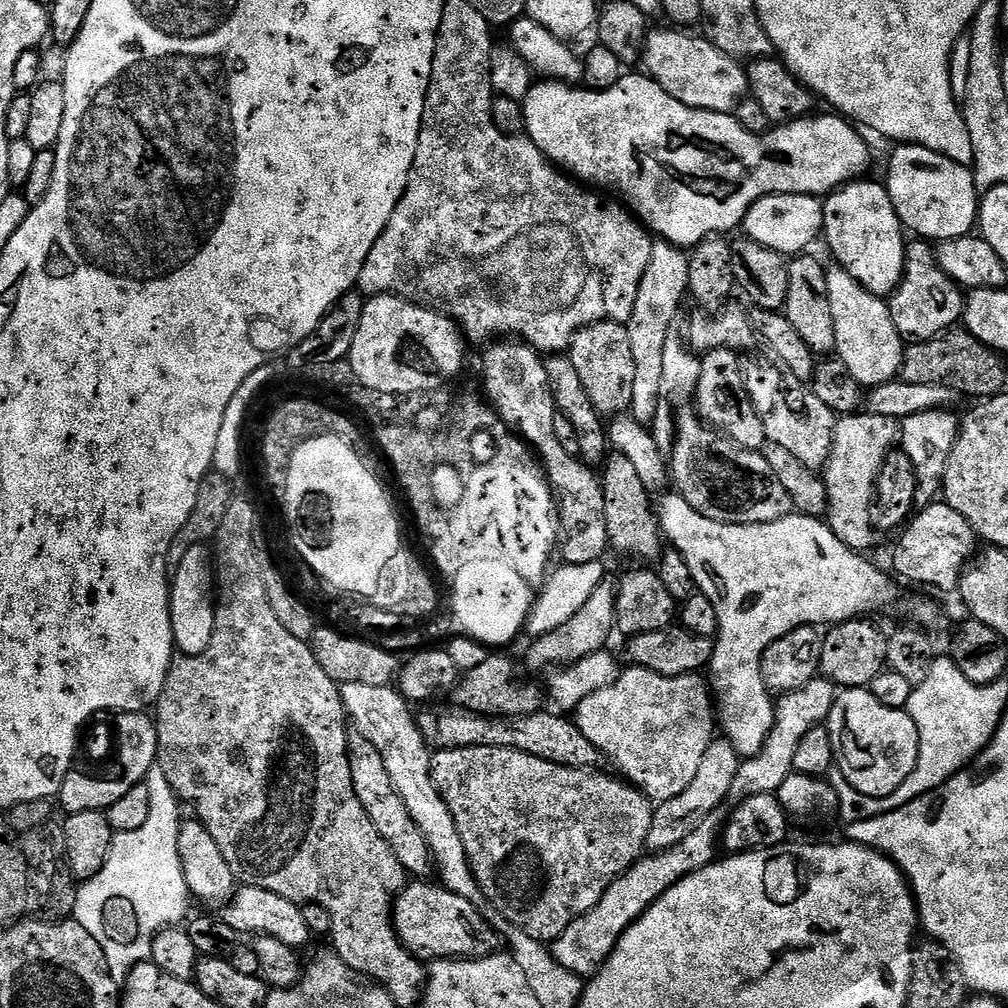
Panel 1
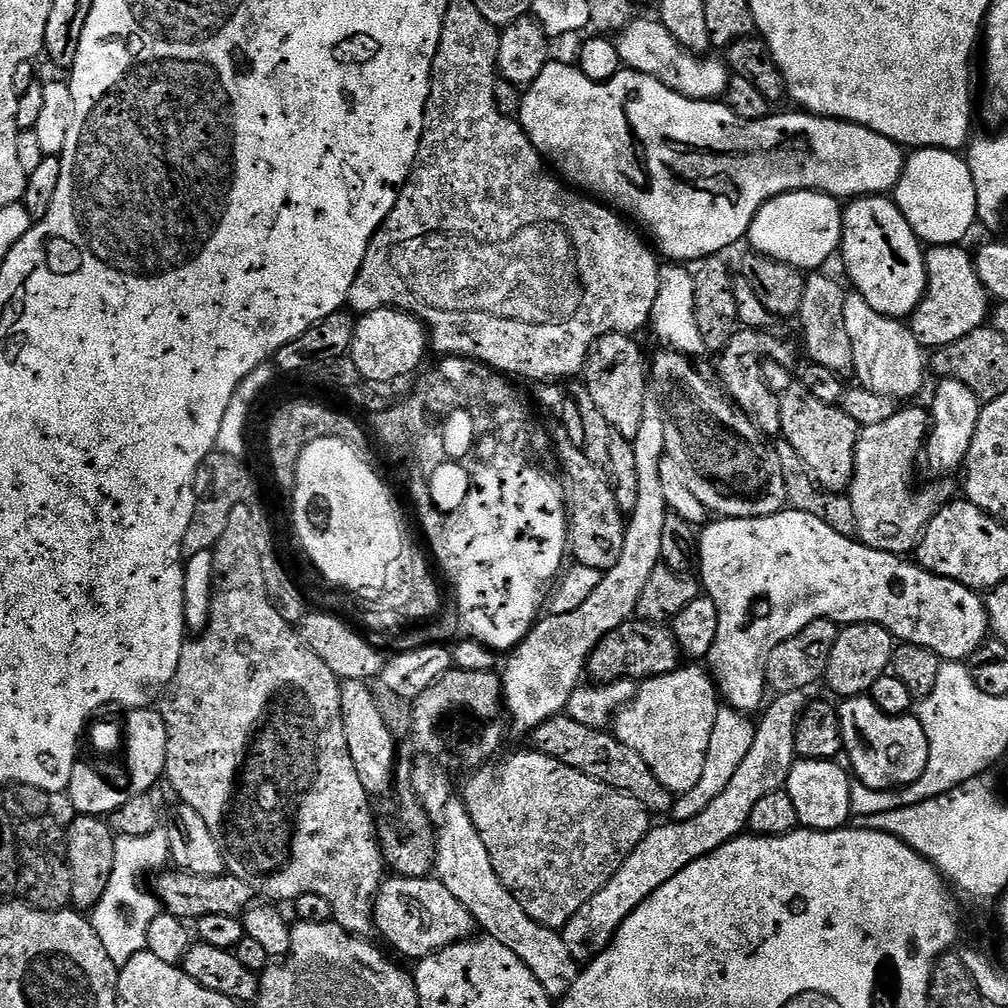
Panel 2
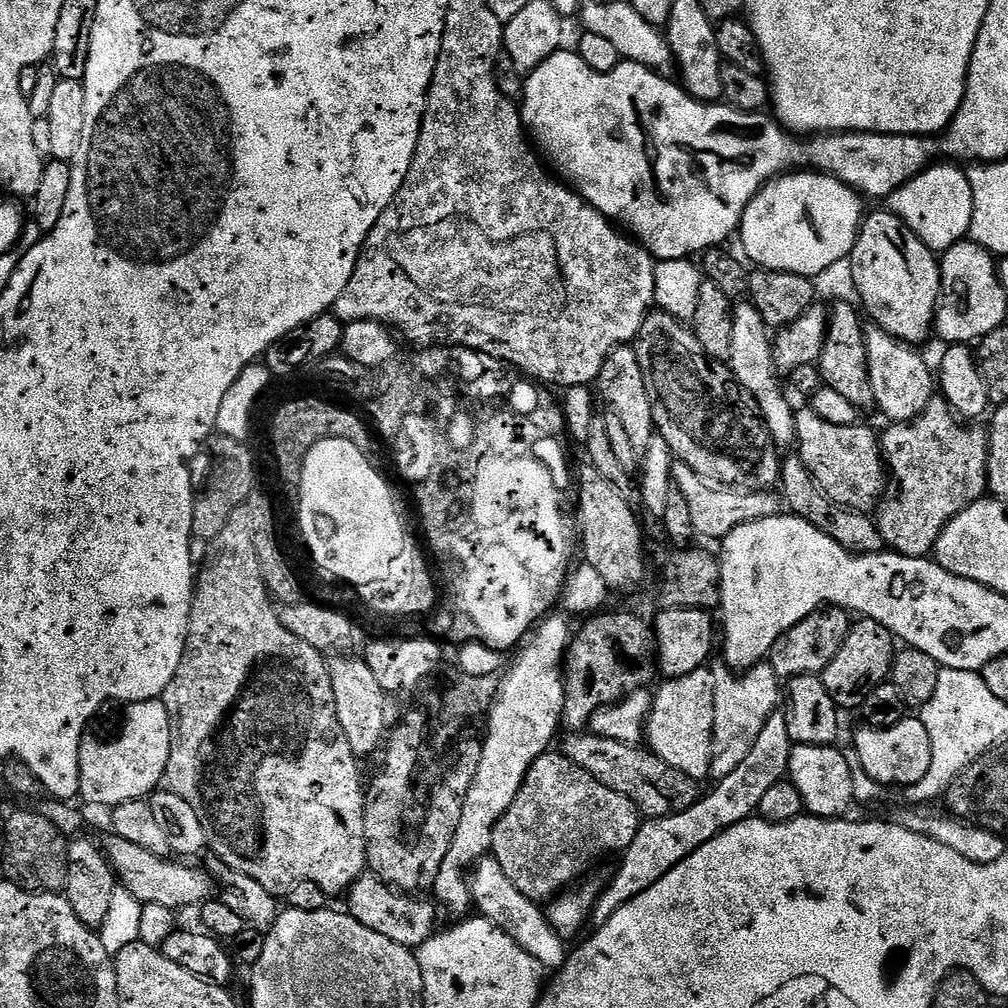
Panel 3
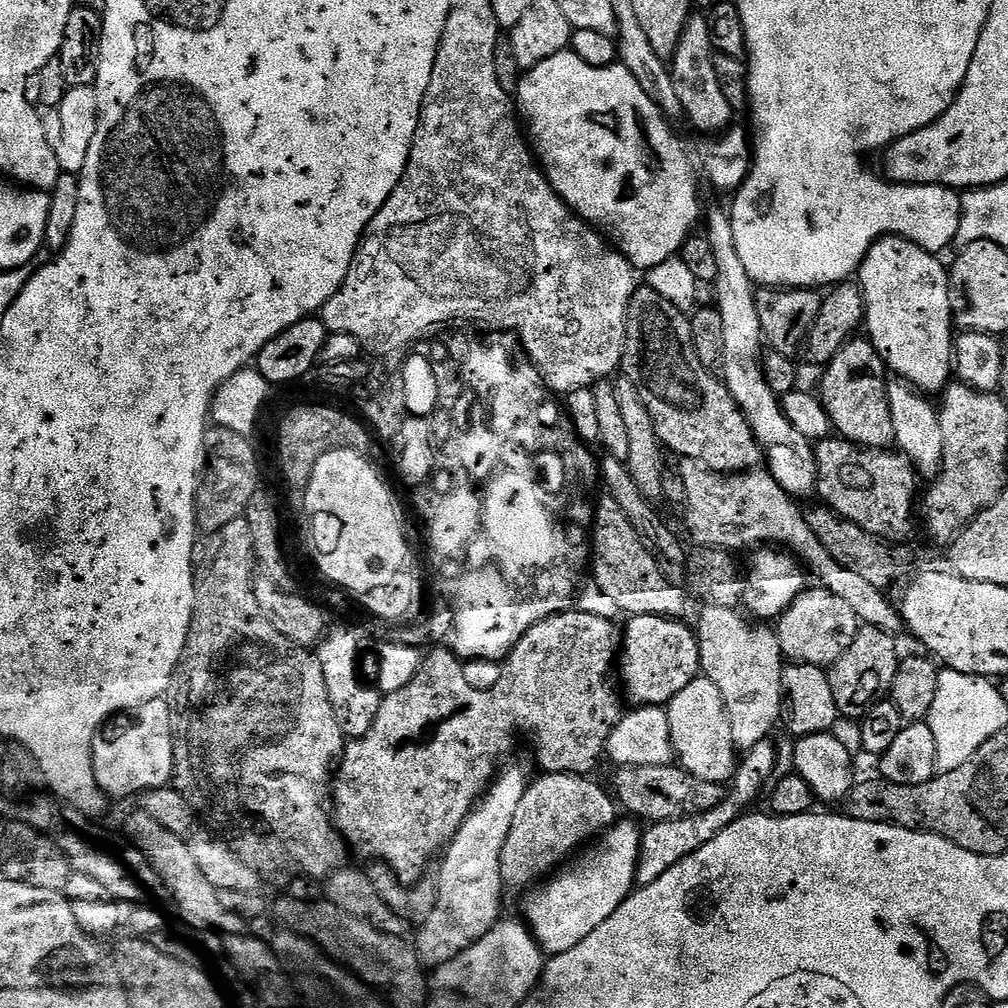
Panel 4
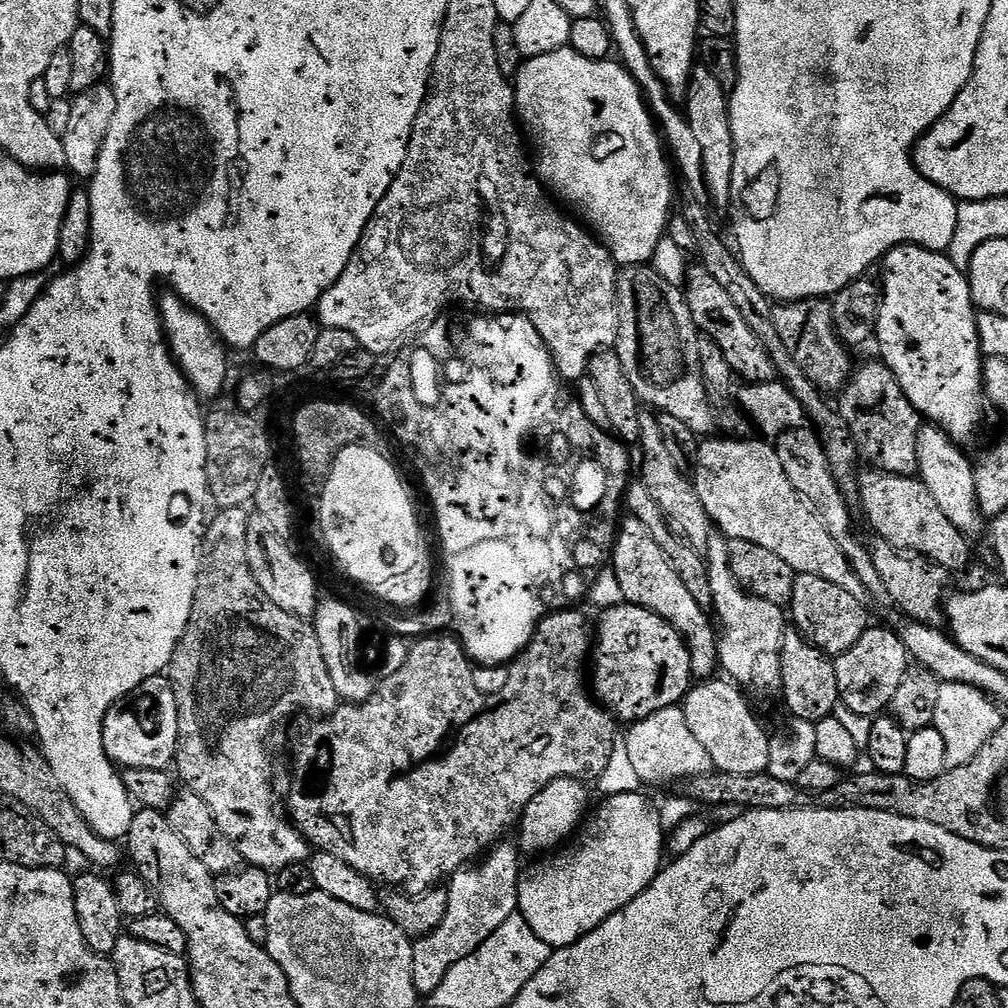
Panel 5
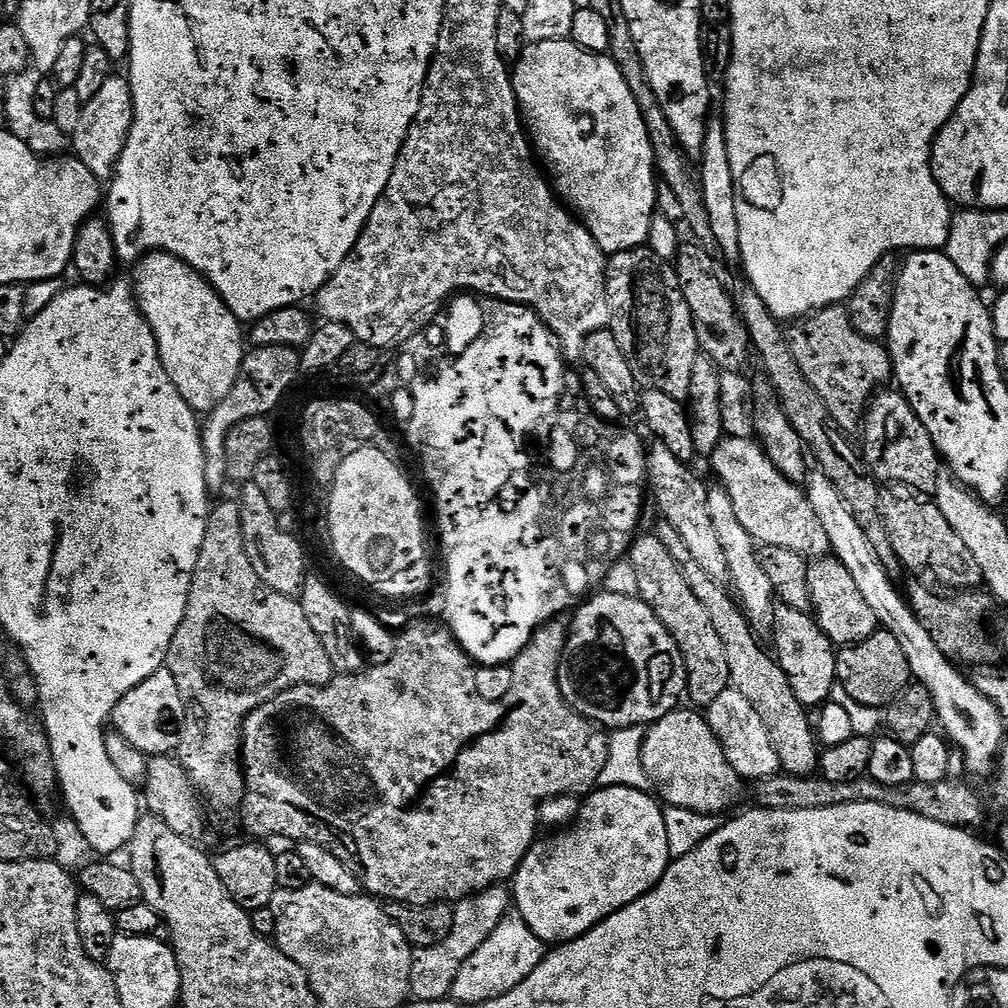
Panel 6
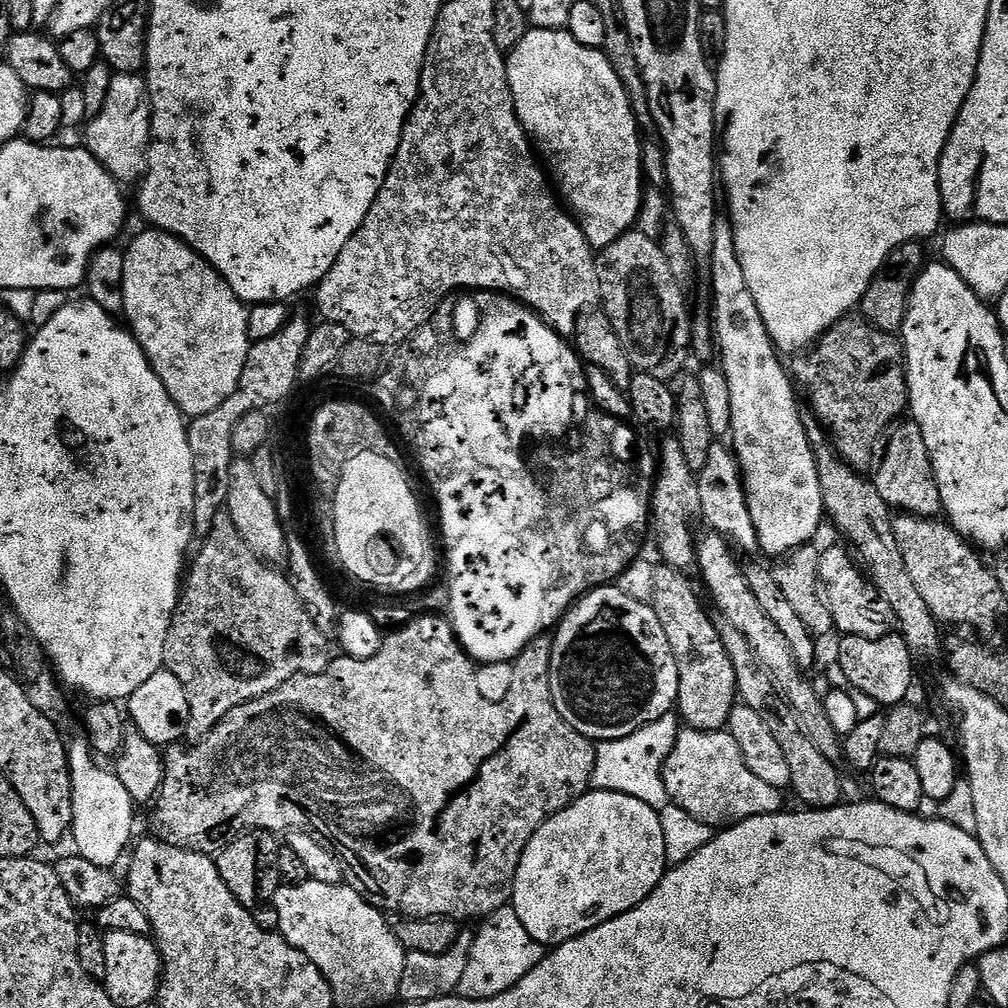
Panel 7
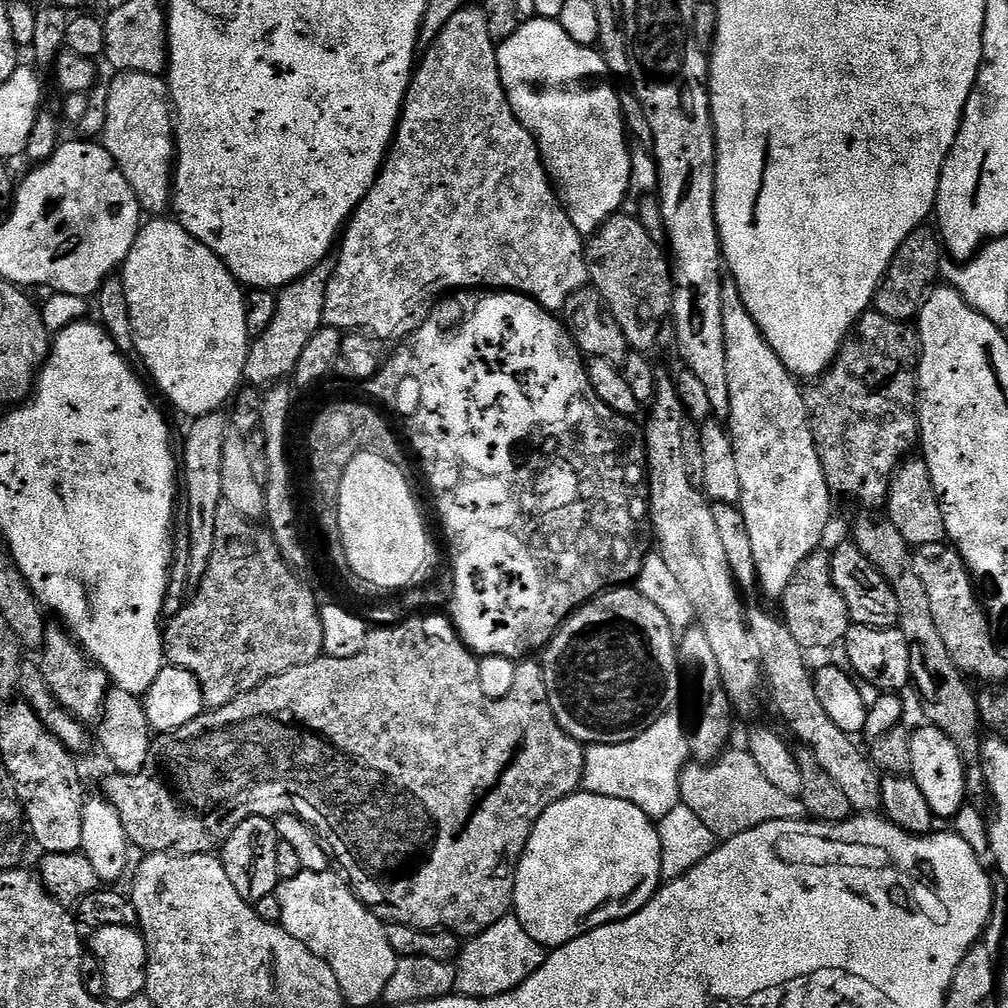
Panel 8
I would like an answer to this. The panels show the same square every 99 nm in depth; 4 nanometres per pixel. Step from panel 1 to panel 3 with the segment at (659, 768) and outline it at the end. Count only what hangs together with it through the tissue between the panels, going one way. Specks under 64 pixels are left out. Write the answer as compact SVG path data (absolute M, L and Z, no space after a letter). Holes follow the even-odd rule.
M705 666L686 674L677 680L665 679L660 689L655 689L652 701L652 712L648 716L646 725L647 747L662 758L674 770L682 770L697 782L703 781L712 770L712 731L714 730L714 698L716 697L716 674L711 667Z

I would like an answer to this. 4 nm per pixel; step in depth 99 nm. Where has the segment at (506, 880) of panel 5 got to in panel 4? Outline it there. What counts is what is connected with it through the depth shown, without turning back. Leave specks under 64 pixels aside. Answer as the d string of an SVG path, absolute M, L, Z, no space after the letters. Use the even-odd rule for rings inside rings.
M506 764L497 771L492 784L477 800L475 807L463 820L458 834L444 850L444 861L440 864L440 876L438 875L436 880L438 902L434 902L434 910L430 910L428 917L419 921L417 928L420 929L416 932L416 940L414 939L414 947L417 956L420 957L421 965L439 966L445 964L450 958L454 958L462 950L469 948L478 938L482 938L502 918L503 912L500 911L504 908L504 891L506 891L502 872L503 846L510 835L514 814L517 813L518 806L521 805L524 790L530 783L530 775L528 776L526 765Z

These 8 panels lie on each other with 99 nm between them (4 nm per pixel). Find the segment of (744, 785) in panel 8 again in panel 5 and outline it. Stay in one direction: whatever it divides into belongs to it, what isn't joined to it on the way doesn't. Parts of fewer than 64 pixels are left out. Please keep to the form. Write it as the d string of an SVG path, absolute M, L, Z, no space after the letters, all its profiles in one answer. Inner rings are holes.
M683 707L667 708L650 714L644 720L631 725L628 737L623 737L622 747L630 754L630 762L637 772L641 785L664 784L667 780L687 781L693 776L701 776L713 771L710 754L702 747L702 742L694 738L690 726L686 726Z

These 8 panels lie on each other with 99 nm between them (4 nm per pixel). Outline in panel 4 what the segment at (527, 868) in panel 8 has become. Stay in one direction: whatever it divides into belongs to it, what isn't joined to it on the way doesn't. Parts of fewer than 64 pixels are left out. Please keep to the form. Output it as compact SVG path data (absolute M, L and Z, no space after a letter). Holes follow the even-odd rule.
M617 819L607 832L584 850L589 852L581 851L555 875L528 892L533 891L524 900L523 919L545 953L557 956L578 946L578 942L594 934L594 930L598 930L598 926L602 926L602 922L606 922L606 918L610 918L610 914L614 914L614 910L618 910L618 906L622 906L622 902L626 902L626 898L637 887L642 828L639 828L641 825L635 819L627 819Z

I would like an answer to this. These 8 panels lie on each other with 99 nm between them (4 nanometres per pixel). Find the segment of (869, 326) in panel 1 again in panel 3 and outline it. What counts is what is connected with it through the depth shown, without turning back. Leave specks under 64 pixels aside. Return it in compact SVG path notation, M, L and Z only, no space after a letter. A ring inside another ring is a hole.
M875 326L869 327L864 334L864 341L866 342L866 354L868 355L868 373L870 374L870 386L874 390L874 398L876 399L875 407L877 409L881 408L882 411L885 412L886 415L889 416L889 421L892 422L912 422L915 421L917 416L922 414L922 410L926 410L926 406L930 402L930 398L937 391L938 384L934 379L934 372L928 369L928 364L923 360L922 357L919 356L917 349L913 347L911 344L905 344L903 340L895 340L893 336L890 334L886 334L881 328L877 328Z

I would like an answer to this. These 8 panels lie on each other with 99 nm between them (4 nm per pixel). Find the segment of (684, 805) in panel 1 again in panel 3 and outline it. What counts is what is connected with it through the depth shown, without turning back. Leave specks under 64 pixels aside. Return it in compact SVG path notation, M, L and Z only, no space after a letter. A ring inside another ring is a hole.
M761 662L737 674L727 666L717 667L716 697L714 698L714 730L712 731L712 770L713 781L719 782L726 774L734 774L746 754L754 750L762 726L774 715L782 704L782 680L772 669L771 663Z

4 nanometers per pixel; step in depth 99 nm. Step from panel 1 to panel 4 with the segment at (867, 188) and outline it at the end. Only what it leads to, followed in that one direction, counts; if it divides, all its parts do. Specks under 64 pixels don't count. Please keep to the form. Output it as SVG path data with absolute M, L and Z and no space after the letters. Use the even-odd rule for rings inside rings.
M884 236L874 242L858 269L858 283L864 293L867 339L880 351L893 373L898 372L903 381L924 394L943 393L954 376L952 286L949 269L940 259L905 236Z

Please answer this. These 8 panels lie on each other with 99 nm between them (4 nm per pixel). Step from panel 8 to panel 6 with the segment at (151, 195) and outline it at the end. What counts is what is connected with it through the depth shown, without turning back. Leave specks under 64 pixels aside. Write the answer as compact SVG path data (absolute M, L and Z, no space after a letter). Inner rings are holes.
M114 74L102 85L102 90L98 90L98 94L94 94L94 98L83 105L82 120L70 140L71 147L72 144L76 147L75 159L82 161L86 170L93 172L97 180L107 181L115 173L116 163L126 146L131 125L132 91L123 75Z

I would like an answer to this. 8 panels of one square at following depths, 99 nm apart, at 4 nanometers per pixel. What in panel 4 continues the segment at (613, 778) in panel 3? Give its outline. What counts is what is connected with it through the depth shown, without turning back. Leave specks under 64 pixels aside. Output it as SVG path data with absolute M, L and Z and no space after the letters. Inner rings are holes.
M676 762L654 766L624 766L619 771L616 788L614 787L615 795L619 803L623 807L625 804L633 812L629 813L641 821L659 822L677 820L683 816L697 816L706 810L714 810L714 806L721 804L726 795L725 785L698 778L698 774L687 772Z

